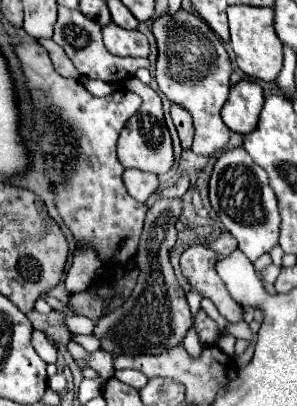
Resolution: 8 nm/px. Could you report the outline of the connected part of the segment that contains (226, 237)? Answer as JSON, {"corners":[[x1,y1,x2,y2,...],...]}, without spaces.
{"corners":[[222,233,222,235,220,235,216,241,212,241,208,247,214,249,214,251,218,253,218,257,222,259,224,255,228,255,232,249,238,247,238,241,236,241,230,233]]}

